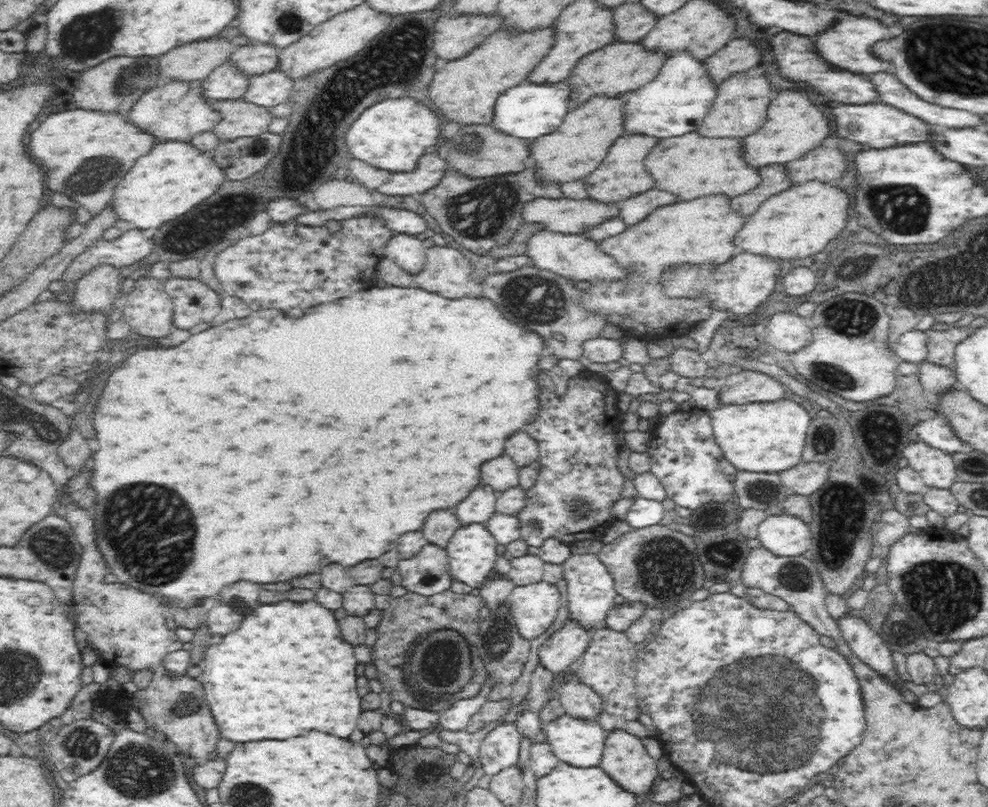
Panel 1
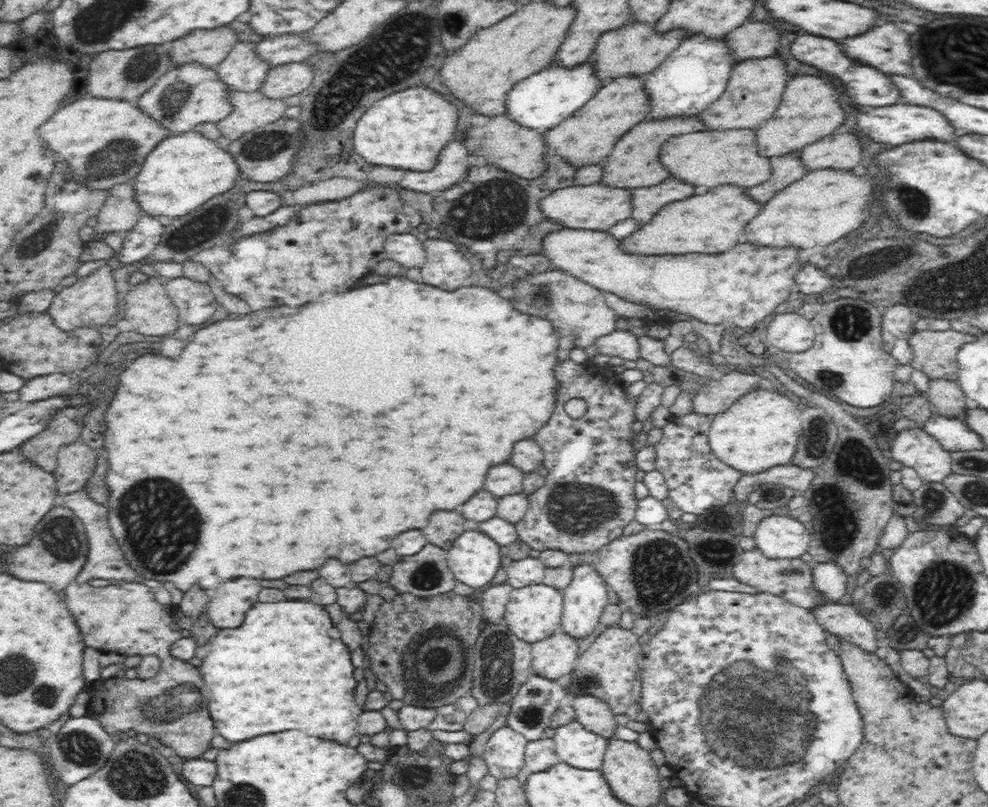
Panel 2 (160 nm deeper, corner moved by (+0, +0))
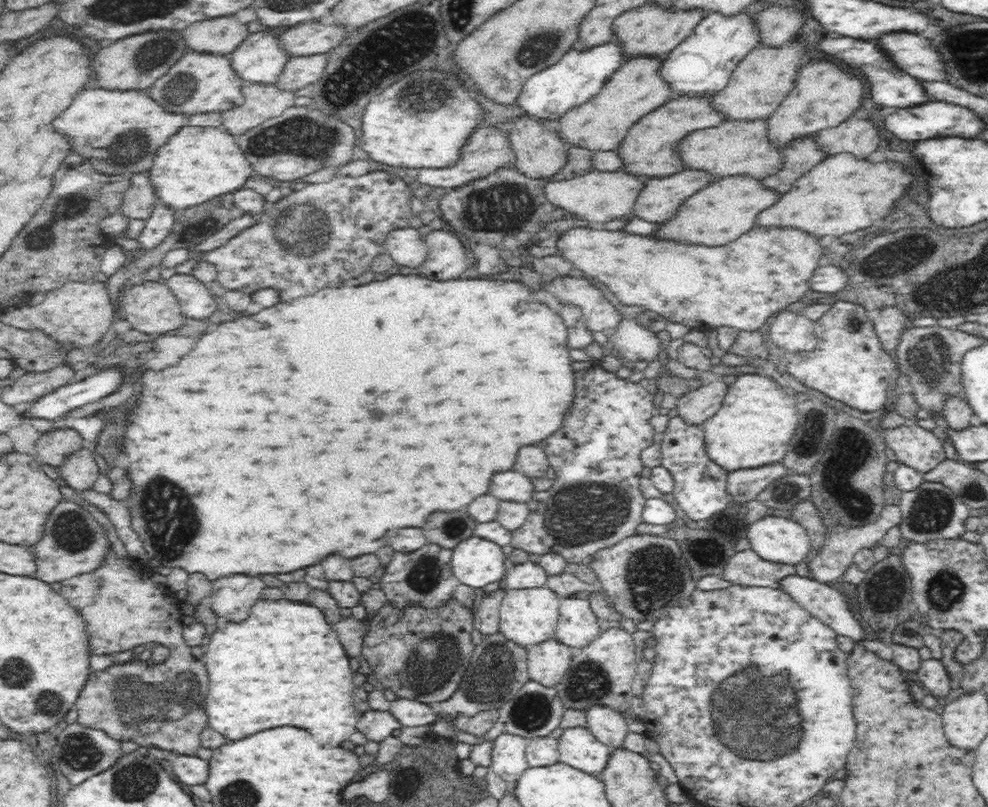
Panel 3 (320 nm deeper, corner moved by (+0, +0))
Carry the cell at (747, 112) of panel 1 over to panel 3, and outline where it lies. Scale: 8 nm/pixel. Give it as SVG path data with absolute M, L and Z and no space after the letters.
M795 39L780 48L758 45L735 67L726 88L711 99L712 110L728 121L767 119L792 91L799 71L797 65L802 58L802 46Z

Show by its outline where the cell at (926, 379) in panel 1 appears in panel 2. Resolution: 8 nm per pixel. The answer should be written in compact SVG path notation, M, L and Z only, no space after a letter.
M956 377L929 379L927 396L935 411L946 417L959 418L961 412L971 404Z

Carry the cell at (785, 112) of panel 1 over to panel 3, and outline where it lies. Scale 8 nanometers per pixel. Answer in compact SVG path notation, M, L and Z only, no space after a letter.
M808 62L798 71L796 84L780 107L765 119L768 129L768 143L784 149L793 141L812 137L828 128L834 128L848 119L860 106L864 92L863 80L848 75L839 64L830 62Z

